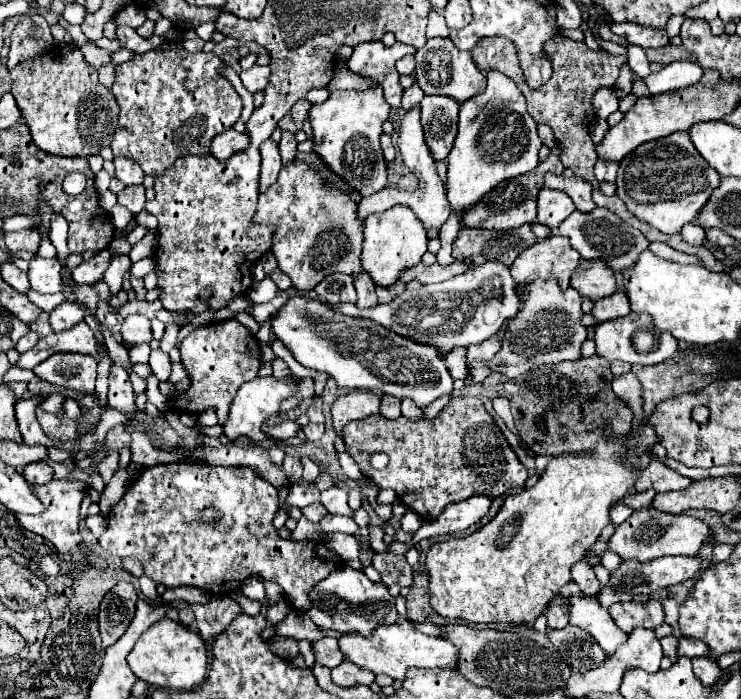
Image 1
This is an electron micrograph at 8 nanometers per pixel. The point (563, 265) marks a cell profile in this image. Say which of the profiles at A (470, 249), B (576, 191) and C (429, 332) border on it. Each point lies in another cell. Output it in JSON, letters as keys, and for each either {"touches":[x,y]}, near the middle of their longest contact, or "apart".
{"A":{"touches":[521,252]},"B":"apart","C":{"touches":[511,275]}}

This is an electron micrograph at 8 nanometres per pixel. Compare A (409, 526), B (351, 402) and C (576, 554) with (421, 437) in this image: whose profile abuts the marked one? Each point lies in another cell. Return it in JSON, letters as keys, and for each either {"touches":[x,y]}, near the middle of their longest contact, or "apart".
{"A":{"touches":[416,513]},"B":{"touches":[358,419]},"C":{"touches":[515,493]}}

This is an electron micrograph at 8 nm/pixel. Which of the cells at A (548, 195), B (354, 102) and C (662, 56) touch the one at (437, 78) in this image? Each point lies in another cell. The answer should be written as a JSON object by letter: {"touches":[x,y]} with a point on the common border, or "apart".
{"A":"apart","B":"apart","C":"apart"}

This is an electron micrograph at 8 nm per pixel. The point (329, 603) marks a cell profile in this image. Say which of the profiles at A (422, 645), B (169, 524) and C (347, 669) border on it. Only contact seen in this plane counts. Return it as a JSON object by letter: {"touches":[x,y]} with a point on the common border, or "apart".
{"A":{"touches":[373,630]},"B":{"touches":[317,584]},"C":"apart"}

